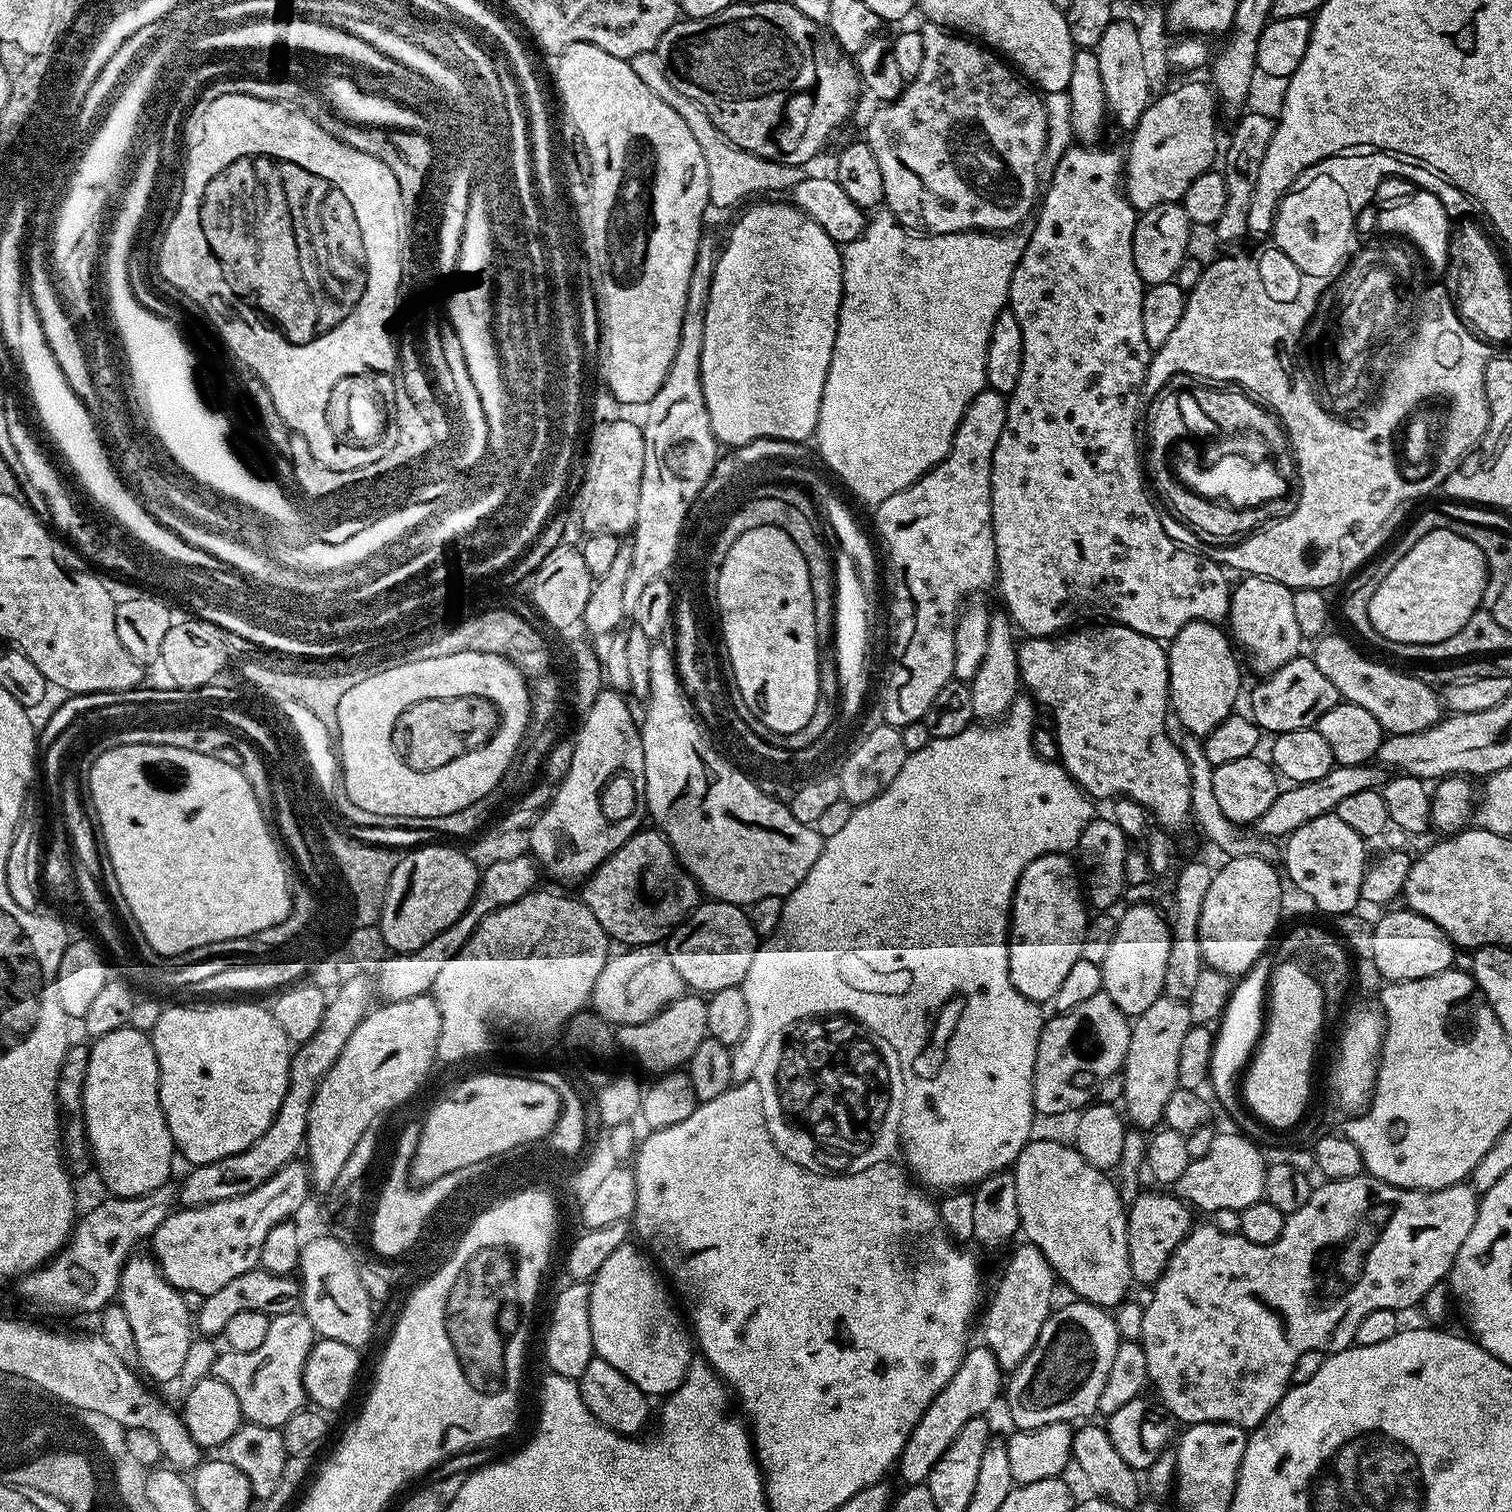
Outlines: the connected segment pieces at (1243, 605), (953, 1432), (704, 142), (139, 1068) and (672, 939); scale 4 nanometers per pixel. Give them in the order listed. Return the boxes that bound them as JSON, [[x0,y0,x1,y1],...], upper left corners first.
[[1226,575,1302,674],[898,1346,1005,1485],[674,94,806,209],[81,1026,174,1197],[666,899,758,994]]

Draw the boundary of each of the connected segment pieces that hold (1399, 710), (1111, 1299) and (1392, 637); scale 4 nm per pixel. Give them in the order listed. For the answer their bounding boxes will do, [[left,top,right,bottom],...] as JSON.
[[1310,634,1442,734],[1014,1138,1134,1310],[1368,530,1488,644]]

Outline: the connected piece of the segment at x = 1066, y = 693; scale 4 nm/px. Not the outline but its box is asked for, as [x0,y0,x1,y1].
[1018,622,1192,830]

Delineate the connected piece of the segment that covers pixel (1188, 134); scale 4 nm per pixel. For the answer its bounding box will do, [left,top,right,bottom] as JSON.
[1122,80,1218,213]

